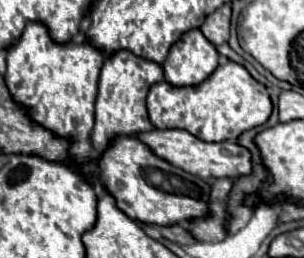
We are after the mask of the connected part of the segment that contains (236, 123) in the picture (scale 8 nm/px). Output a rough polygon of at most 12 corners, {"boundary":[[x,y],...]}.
{"boundary":[[234,61],[194,87],[154,83],[154,127],[234,141],[266,123],[266,87]]}

